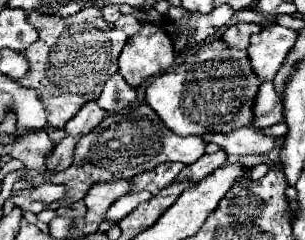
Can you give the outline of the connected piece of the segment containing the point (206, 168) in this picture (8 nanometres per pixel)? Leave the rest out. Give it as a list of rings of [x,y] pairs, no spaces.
[[[217,150],[215,154],[203,154],[197,162],[193,162],[191,166],[185,166],[185,170],[179,172],[177,180],[189,180],[191,178],[193,182],[199,182],[205,176],[209,176],[213,170],[223,166],[225,162],[227,162],[227,152],[225,150]]]

